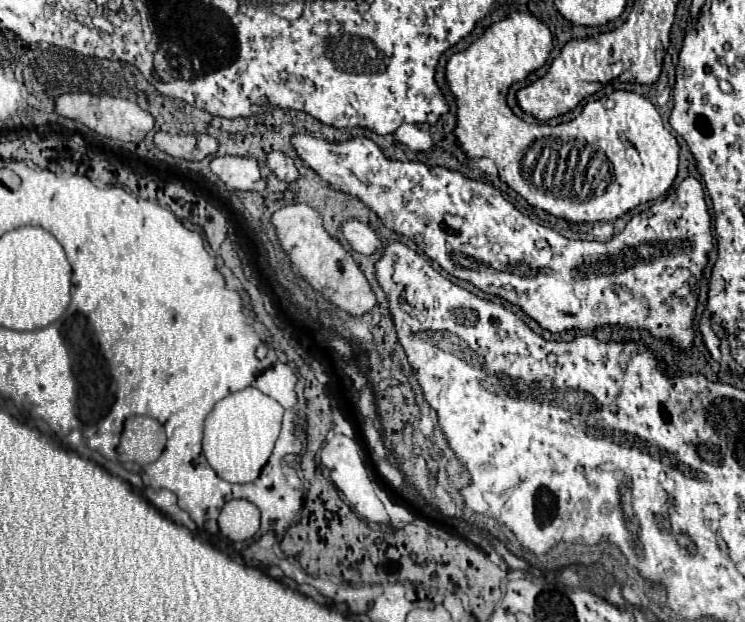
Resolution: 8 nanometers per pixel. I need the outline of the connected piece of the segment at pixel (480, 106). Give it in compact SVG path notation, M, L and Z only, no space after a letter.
M514 11L502 21L486 27L464 53L454 53L446 65L446 81L458 103L458 125L454 129L460 147L468 157L490 157L500 173L500 179L508 183L530 205L544 209L546 213L572 221L612 221L626 211L638 207L648 199L664 195L678 173L678 141L664 127L664 121L652 101L636 91L618 89L612 93L614 107L608 109L604 99L588 101L582 113L560 125L530 125L516 117L506 103L508 89L524 81L530 73L540 69L552 51L552 33L548 25L530 13Z

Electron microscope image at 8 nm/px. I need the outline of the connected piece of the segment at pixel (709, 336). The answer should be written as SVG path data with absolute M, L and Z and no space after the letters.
M703 314L701 317L700 332L703 336L705 346L708 349L711 357L715 361L720 362L721 353L719 349L719 338L713 331L710 321L705 321L705 314Z

